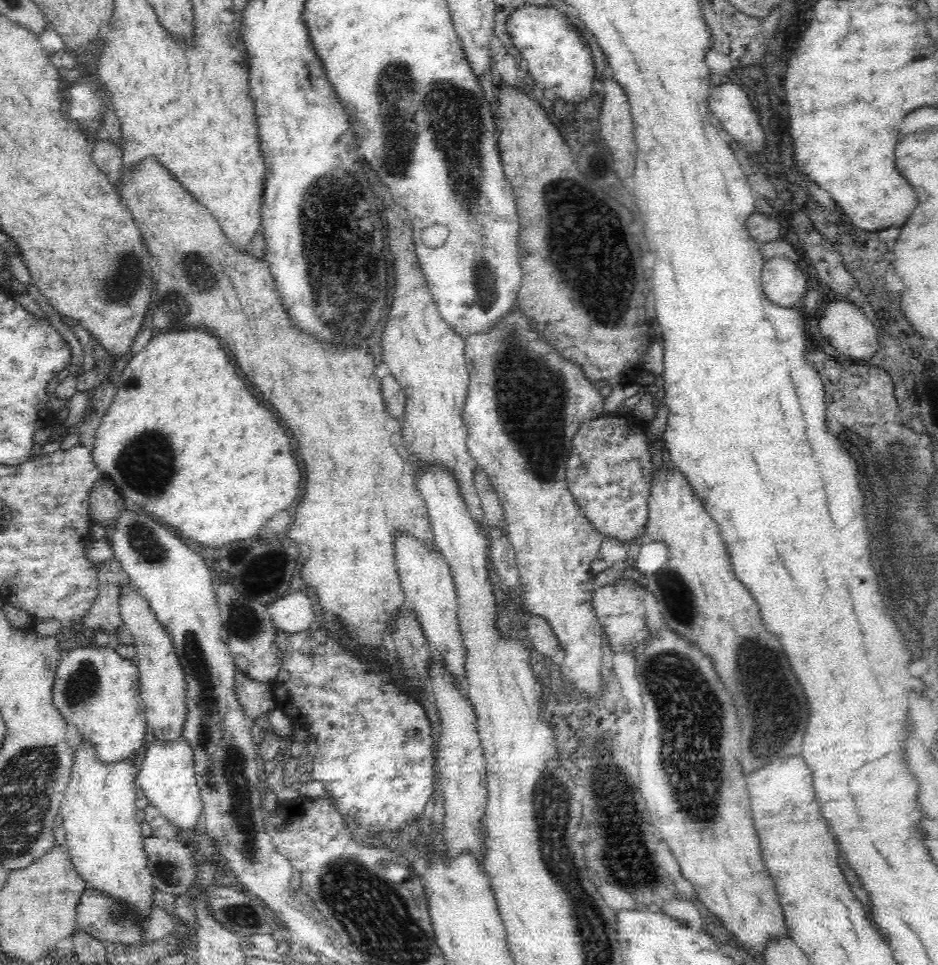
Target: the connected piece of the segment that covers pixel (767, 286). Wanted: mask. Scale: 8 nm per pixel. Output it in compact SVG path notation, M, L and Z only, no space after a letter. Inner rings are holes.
M776 256L776 258L769 258L762 270L762 288L766 297L776 305L782 307L794 307L800 305L806 294L807 276L804 276L798 268L796 262L792 262L786 256Z

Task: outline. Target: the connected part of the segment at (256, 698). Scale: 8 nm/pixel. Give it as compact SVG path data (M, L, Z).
M237 666L234 669L234 691L245 717L253 721L276 709L271 684L249 678Z

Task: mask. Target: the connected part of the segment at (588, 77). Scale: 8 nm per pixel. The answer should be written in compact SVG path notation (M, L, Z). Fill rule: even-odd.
M536 6L520 8L510 15L506 28L534 83L543 90L554 90L556 96L568 104L580 104L592 98L596 71L591 48L577 27L558 10Z

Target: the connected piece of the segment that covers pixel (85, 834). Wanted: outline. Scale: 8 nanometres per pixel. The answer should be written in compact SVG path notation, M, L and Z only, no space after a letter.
M81 740L74 750L73 767L59 814L64 817L66 844L72 864L88 888L128 901L149 916L154 902L154 886L152 873L147 867L144 837L136 821L134 802L140 795L137 774L133 758L122 757L106 763L100 759L91 742Z

